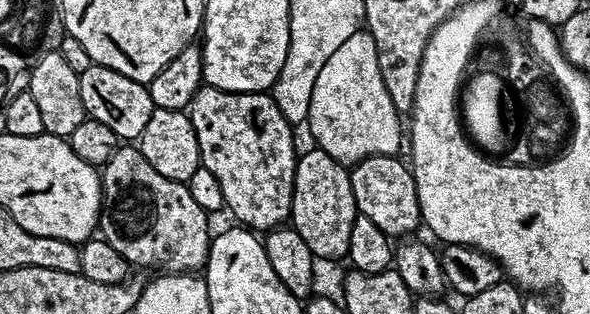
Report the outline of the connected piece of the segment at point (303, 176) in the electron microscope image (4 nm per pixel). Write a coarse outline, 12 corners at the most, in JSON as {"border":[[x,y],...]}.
{"border":[[298,157],[289,223],[319,261],[348,257],[347,165]]}

